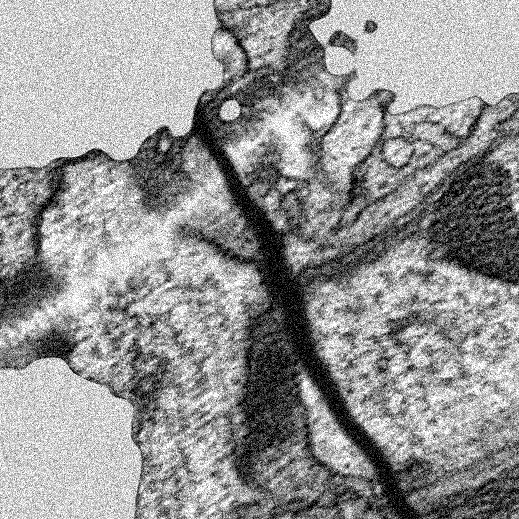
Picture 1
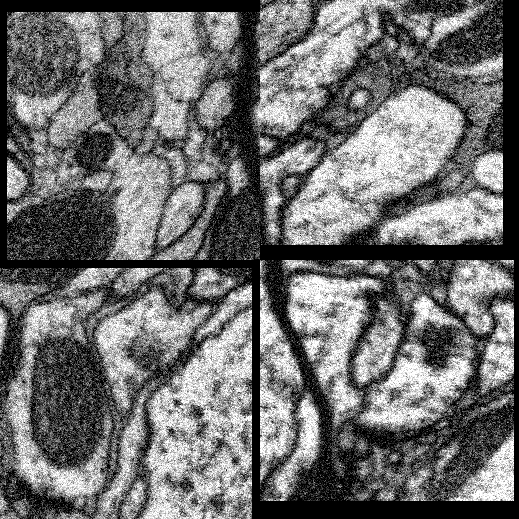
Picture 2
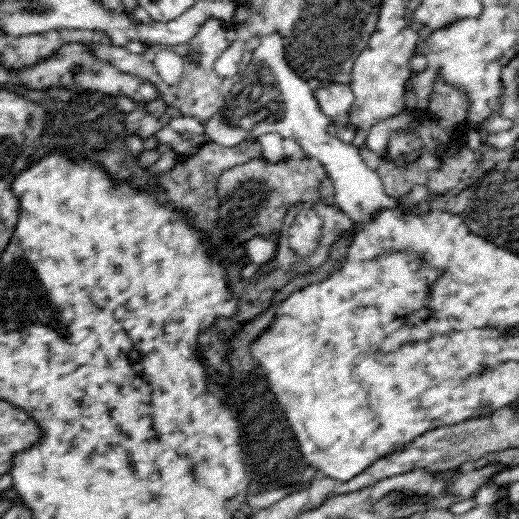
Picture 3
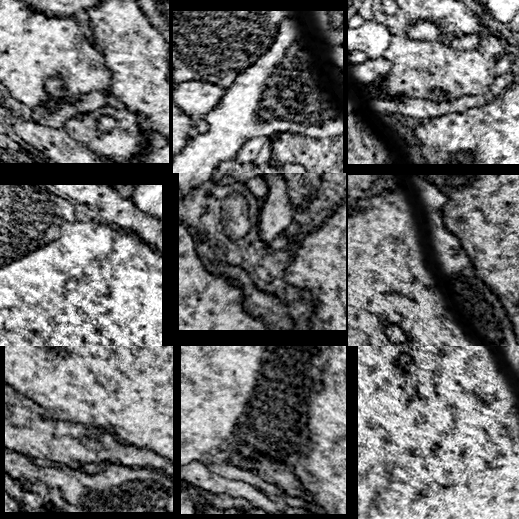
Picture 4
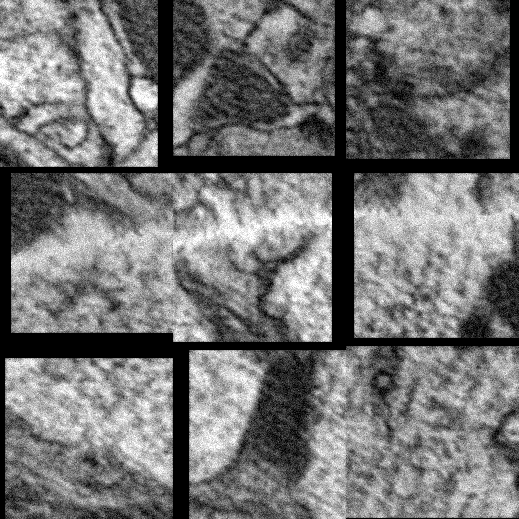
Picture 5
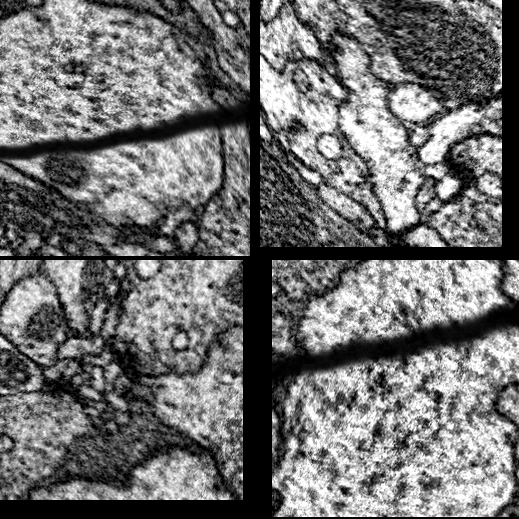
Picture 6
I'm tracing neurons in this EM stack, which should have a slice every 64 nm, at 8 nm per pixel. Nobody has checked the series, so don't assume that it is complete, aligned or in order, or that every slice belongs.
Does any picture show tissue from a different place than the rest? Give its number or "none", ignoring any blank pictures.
2

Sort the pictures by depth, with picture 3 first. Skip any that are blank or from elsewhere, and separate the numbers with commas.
3, 4, 5, 1, 6

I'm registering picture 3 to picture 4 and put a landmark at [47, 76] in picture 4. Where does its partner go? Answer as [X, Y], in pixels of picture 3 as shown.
[453, 95]

